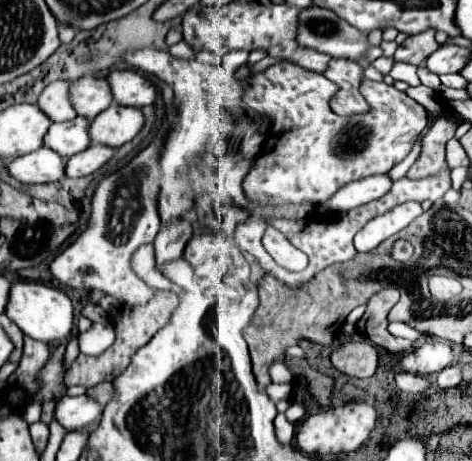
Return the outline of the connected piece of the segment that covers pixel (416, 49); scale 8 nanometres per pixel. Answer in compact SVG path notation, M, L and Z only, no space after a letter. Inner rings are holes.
M427 30L417 36L409 36L395 52L397 62L409 62L415 66L421 66L435 50L439 44L435 42L435 30Z

